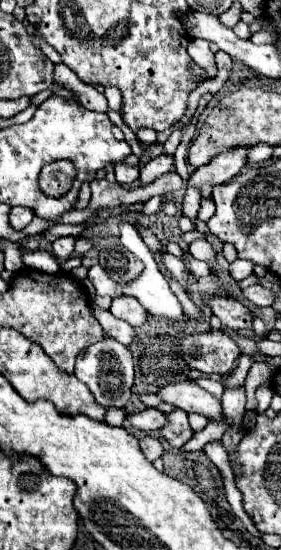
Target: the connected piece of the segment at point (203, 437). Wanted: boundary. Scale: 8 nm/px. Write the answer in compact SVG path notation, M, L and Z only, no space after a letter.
M221 420L221 422L209 422L201 432L195 432L195 436L183 446L183 450L203 450L205 444L221 440L221 436L225 434L227 428L231 428L233 424L229 420Z

